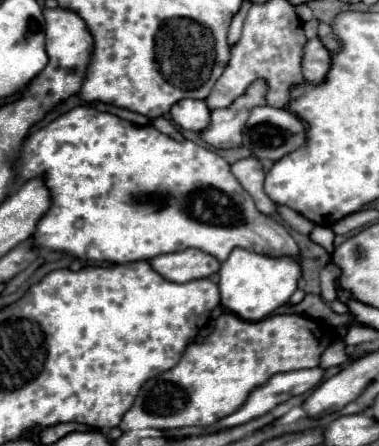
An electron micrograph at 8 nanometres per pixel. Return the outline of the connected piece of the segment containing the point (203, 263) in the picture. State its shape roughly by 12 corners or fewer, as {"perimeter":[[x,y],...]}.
{"perimeter":[[184,249],[148,261],[166,281],[186,283],[208,277],[220,263]]}

